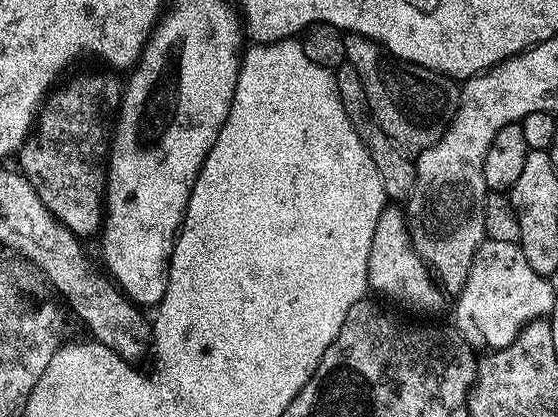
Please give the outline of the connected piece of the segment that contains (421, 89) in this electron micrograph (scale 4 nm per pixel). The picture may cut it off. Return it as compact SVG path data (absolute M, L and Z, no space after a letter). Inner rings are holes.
M348 32L345 38L346 63L356 66L356 74L360 74L360 82L364 82L370 113L384 134L407 154L428 150L428 146L442 137L456 114L459 85L442 72L401 60L367 36Z

